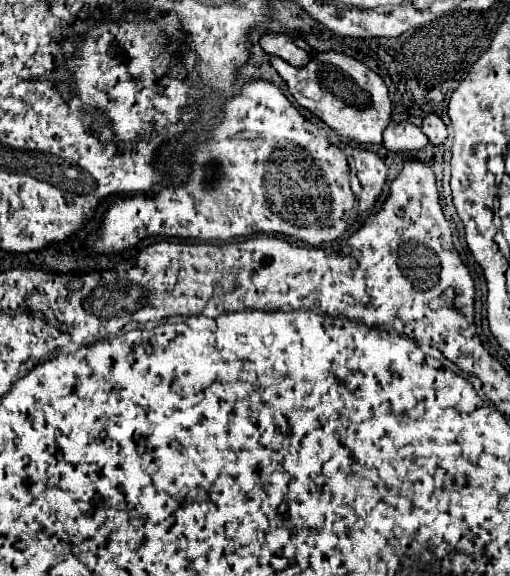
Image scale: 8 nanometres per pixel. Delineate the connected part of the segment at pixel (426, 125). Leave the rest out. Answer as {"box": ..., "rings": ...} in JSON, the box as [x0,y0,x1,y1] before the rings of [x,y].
{"box":[422,115,448,145],"rings":[[[428,115],[424,121],[422,121],[422,133],[430,139],[432,145],[440,145],[444,143],[448,131],[446,131],[446,125],[442,123],[442,119],[438,115]]]}

